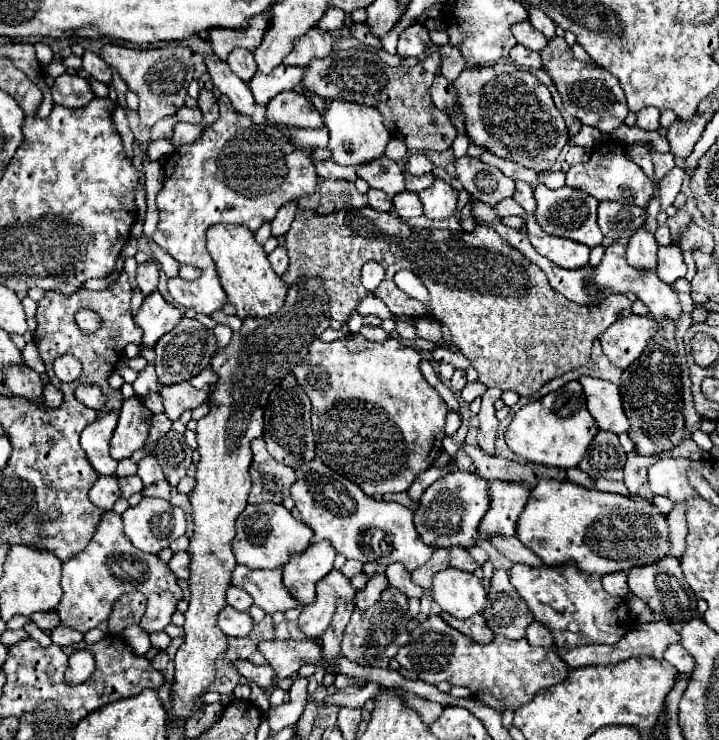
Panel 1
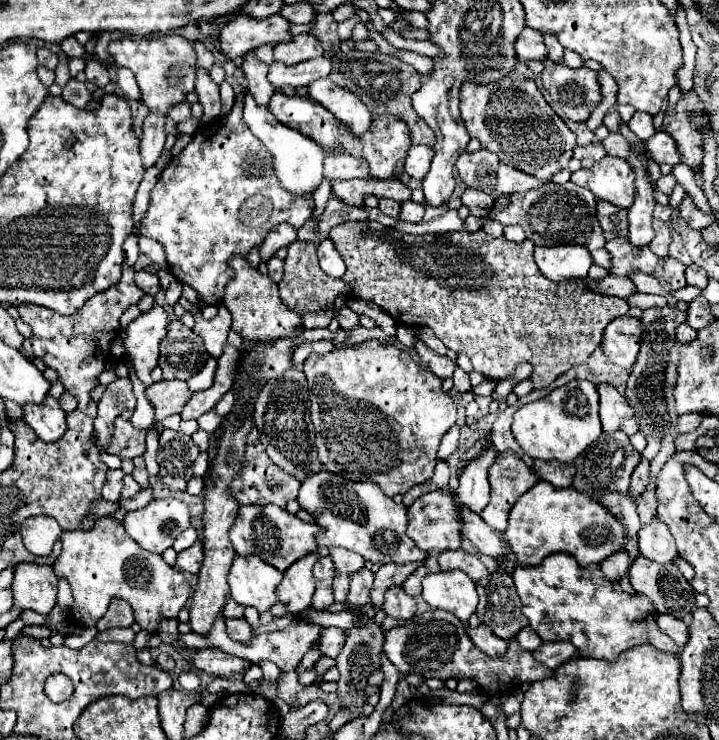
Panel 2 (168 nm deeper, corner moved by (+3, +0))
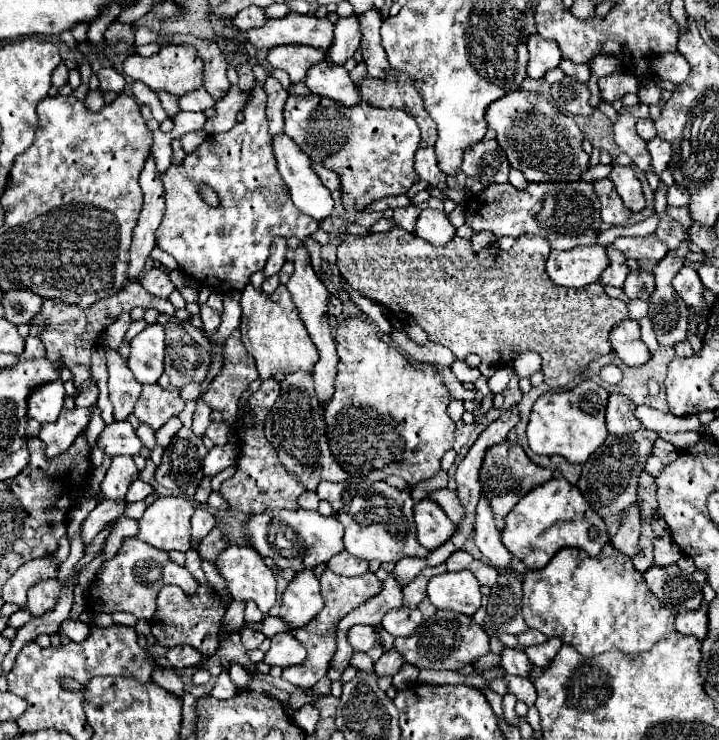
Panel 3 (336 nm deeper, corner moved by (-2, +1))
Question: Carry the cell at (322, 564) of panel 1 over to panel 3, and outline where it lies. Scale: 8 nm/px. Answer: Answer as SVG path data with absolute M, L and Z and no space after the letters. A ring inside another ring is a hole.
M306 569L296 573L296 577L292 579L292 583L282 595L278 617L290 629L298 629L310 623L320 609L322 609L322 595L320 595L320 583L314 571Z

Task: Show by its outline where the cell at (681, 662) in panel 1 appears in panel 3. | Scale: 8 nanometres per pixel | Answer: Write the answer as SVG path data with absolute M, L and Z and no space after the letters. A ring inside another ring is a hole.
M606 543L598 557L590 557L580 549L562 549L542 569L528 571L524 575L522 617L530 629L538 629L546 637L558 637L562 643L572 645L584 657L596 657L610 649L624 653L650 651L652 645L666 633L674 631L676 609L670 609L658 601L658 597L646 587L644 575L634 569L630 557L618 553L612 543Z

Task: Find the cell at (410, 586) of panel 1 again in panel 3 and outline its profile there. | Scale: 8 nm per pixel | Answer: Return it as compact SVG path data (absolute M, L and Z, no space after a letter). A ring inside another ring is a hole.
M392 609L384 615L382 627L392 635L392 637L410 637L414 629L422 623L422 615L418 609Z

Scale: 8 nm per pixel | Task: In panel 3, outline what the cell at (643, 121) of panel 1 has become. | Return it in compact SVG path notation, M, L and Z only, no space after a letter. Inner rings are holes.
M640 119L636 123L636 131L644 141L650 141L656 137L656 129L654 129L654 121L652 119Z

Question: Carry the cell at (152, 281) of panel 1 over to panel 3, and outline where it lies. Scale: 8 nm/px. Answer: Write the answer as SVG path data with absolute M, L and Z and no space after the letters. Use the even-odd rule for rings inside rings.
M152 267L152 269L144 275L142 287L144 287L148 293L152 293L152 295L156 295L156 297L162 297L162 299L168 299L170 293L174 291L174 285L172 285L168 273L166 273L164 269L158 269L158 267Z

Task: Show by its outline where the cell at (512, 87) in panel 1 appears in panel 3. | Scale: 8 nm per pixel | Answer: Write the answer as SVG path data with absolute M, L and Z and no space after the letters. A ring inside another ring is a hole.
M512 91L494 101L486 111L488 129L494 129L510 165L520 169L532 183L580 181L588 171L590 155L582 149L582 133L576 121L558 113L542 95L530 91Z

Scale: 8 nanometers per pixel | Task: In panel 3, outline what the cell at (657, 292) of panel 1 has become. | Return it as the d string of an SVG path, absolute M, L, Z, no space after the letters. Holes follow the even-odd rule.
M648 235L648 237L618 237L614 241L614 247L618 247L618 251L622 251L626 257L632 257L632 259L660 261L668 253L666 243L662 243L656 235Z

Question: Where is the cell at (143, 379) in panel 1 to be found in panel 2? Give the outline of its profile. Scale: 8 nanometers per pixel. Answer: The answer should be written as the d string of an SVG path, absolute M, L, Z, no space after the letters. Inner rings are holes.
M155 304L149 312L137 316L129 326L127 326L127 342L125 342L125 352L129 354L137 378L145 384L151 386L151 370L157 366L159 358L159 342L167 334L169 326L169 316L167 312Z

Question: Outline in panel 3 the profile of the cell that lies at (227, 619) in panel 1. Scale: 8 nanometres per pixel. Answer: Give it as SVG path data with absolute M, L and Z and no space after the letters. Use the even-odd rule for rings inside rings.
M244 627L244 629L240 631L240 637L242 637L242 643L244 643L246 649L258 649L260 643L266 639L264 633L260 633L260 631L256 631L256 629L250 629L250 627Z

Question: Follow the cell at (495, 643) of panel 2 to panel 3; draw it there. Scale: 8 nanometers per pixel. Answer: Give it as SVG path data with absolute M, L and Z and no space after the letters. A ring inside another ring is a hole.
M504 649L504 653L502 653L502 667L504 667L504 671L508 675L530 679L532 663L528 661L526 653L520 651L520 649Z

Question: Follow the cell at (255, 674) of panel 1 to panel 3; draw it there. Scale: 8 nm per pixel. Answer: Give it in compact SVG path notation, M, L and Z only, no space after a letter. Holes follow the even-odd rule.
M198 583L194 595L186 595L178 585L168 585L162 587L158 595L158 609L152 619L152 635L156 641L164 647L174 647L174 645L192 645L206 657L216 653L218 645L218 633L208 629L208 623L220 623L224 613L226 613L228 601L224 601L216 589Z

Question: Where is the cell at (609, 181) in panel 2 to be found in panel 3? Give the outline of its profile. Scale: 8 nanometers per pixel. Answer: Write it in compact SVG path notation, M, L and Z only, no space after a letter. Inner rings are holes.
M614 165L614 171L610 173L610 179L614 181L616 191L618 191L618 195L622 197L624 205L626 205L632 213L638 213L638 211L642 211L642 209L646 207L640 181L638 181L638 177L636 177L636 173L634 173L632 167Z

